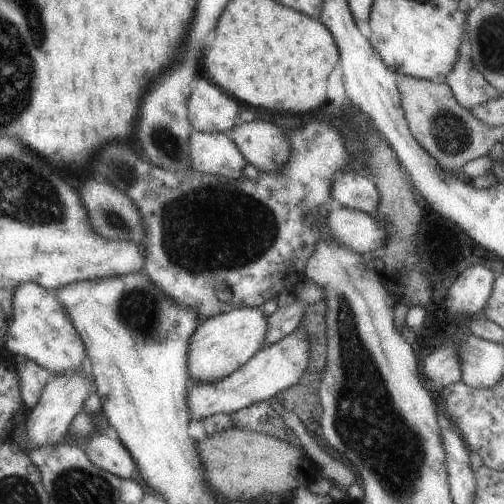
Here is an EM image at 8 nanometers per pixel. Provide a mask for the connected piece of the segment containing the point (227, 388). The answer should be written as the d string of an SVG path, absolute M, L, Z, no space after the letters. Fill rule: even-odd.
M295 328L274 344L262 347L238 370L222 380L213 383L191 382L187 390L187 408L191 418L201 421L216 413L230 415L248 405L266 399L272 400L278 393L290 388L302 378L303 372L308 368L308 358L310 358L310 346L306 334L300 328Z

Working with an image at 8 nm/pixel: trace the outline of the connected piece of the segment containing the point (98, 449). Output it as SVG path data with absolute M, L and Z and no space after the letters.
M96 433L84 442L85 453L98 468L118 478L138 478L135 460L120 439Z

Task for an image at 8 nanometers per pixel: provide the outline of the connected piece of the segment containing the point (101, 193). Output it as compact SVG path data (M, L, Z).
M90 176L80 186L81 203L84 206L84 215L93 226L94 232L110 240L141 242L145 237L143 218L134 201L120 189L116 189L108 181Z

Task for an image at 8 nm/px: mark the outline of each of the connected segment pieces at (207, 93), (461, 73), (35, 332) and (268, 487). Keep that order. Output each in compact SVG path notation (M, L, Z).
M205 75L196 78L187 102L188 118L192 129L200 132L228 132L236 124L240 102Z
M466 36L463 38L459 48L458 58L452 70L447 74L445 82L452 89L458 104L461 104L465 109L473 109L476 105L482 104L502 94L499 93L482 74L480 74L479 70L474 68L471 61L471 44Z
M23 282L14 289L12 308L7 336L2 342L11 356L26 357L54 375L87 369L84 343L66 309L58 302L55 290L42 288L35 282Z
M228 427L219 433L208 435L204 442L197 442L197 451L203 464L205 481L219 499L231 501L249 501L260 499L262 495L292 492L310 484L318 476L314 461L306 454L302 446L294 445L256 431Z

